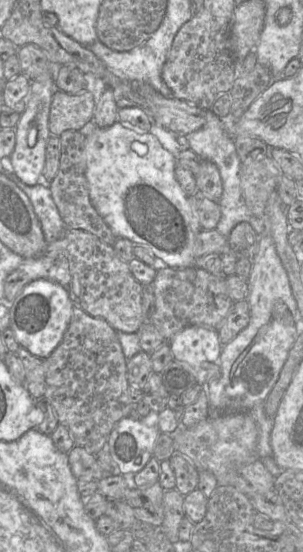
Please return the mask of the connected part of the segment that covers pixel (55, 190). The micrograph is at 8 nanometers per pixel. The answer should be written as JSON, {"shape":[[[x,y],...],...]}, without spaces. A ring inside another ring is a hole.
{"shape":[[[66,130],[58,138],[60,141],[59,168],[56,176],[50,182],[50,191],[65,227],[67,229],[85,230],[94,234],[103,242],[113,246],[117,236],[113,234],[110,227],[98,214],[89,196],[89,187],[85,176],[86,137],[78,130]]]}

